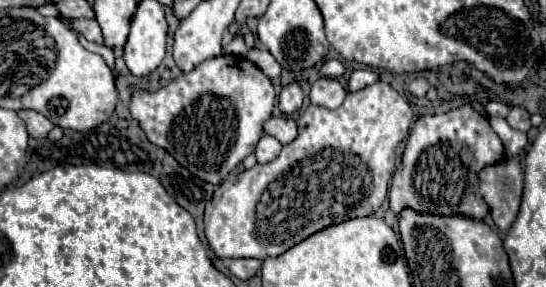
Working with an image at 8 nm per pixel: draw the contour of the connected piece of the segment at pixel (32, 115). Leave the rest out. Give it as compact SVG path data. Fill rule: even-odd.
M19 110L17 116L25 122L31 138L45 138L47 132L53 128L53 122L35 110Z

